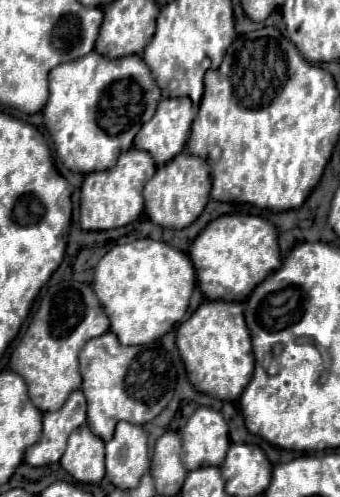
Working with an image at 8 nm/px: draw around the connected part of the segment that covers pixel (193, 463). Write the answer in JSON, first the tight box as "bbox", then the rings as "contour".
{"bbox":[181,406,229,470],"contour":[[[199,406],[181,430],[185,450],[185,468],[197,470],[201,466],[221,466],[229,448],[229,428],[221,412]]]}

